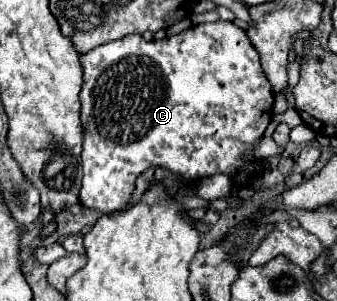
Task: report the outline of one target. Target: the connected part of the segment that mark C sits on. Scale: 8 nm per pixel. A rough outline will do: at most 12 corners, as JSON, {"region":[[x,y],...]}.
{"region":[[234,22],[82,54],[80,204],[230,174],[272,120]]}

